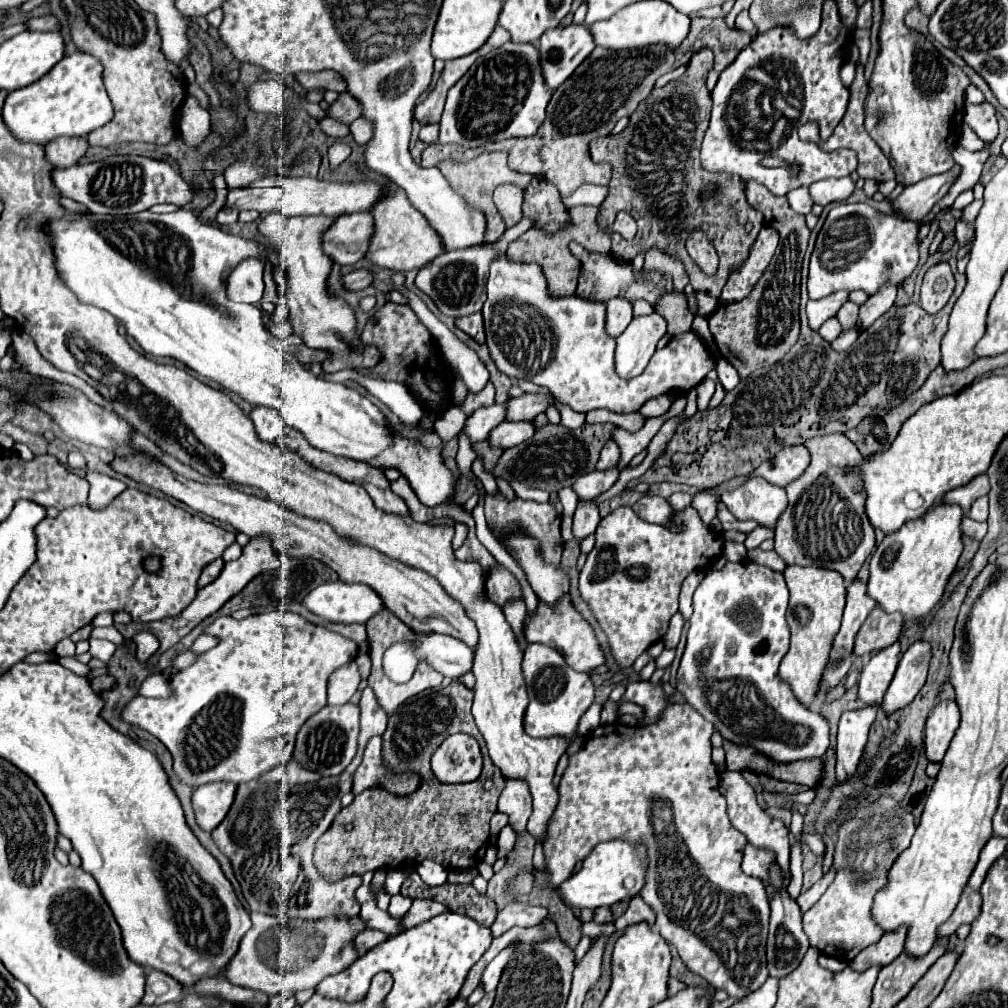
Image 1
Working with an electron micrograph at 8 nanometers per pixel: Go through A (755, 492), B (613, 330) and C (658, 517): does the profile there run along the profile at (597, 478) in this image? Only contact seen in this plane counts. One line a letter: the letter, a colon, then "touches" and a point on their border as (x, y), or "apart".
A: apart
B: apart
C: apart

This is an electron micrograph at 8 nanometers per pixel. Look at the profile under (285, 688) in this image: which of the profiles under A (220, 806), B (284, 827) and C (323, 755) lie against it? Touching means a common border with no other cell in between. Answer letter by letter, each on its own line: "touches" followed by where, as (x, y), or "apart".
A: touches (215, 782)
B: touches (246, 781)
C: touches (307, 719)

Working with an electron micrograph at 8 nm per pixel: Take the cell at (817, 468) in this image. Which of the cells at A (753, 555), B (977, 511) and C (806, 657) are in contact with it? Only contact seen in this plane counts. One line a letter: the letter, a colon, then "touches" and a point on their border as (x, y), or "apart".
A: touches (779, 556)
B: apart
C: touches (820, 567)

